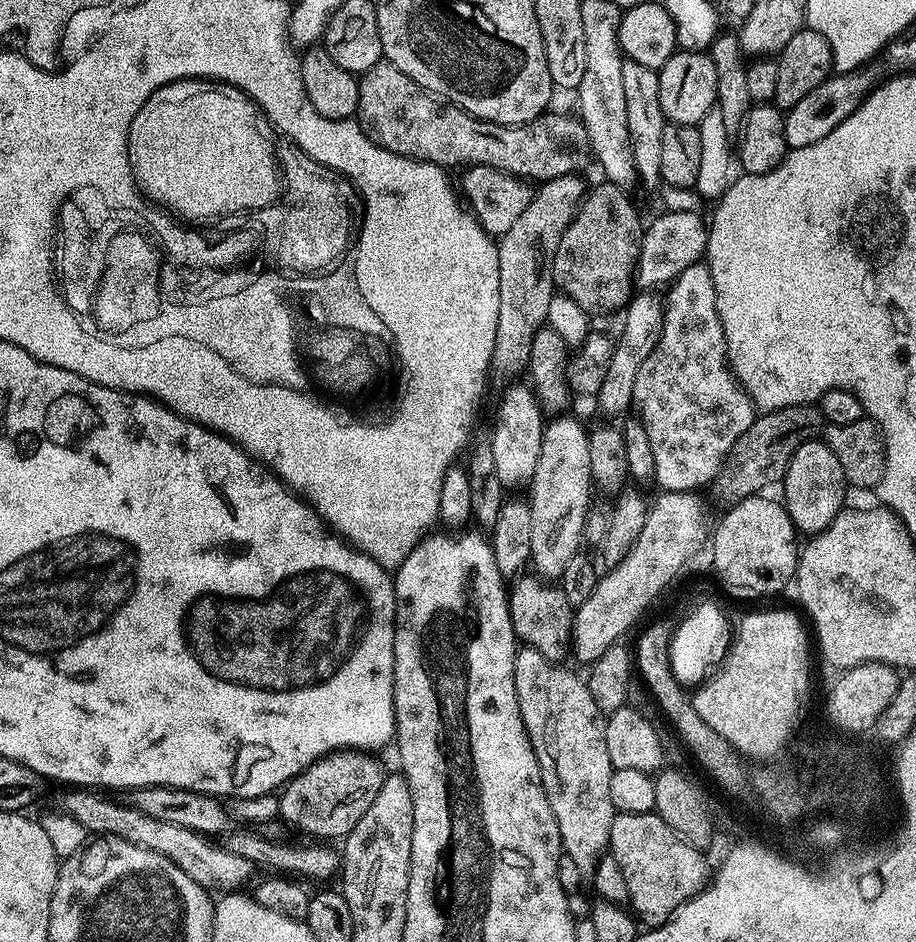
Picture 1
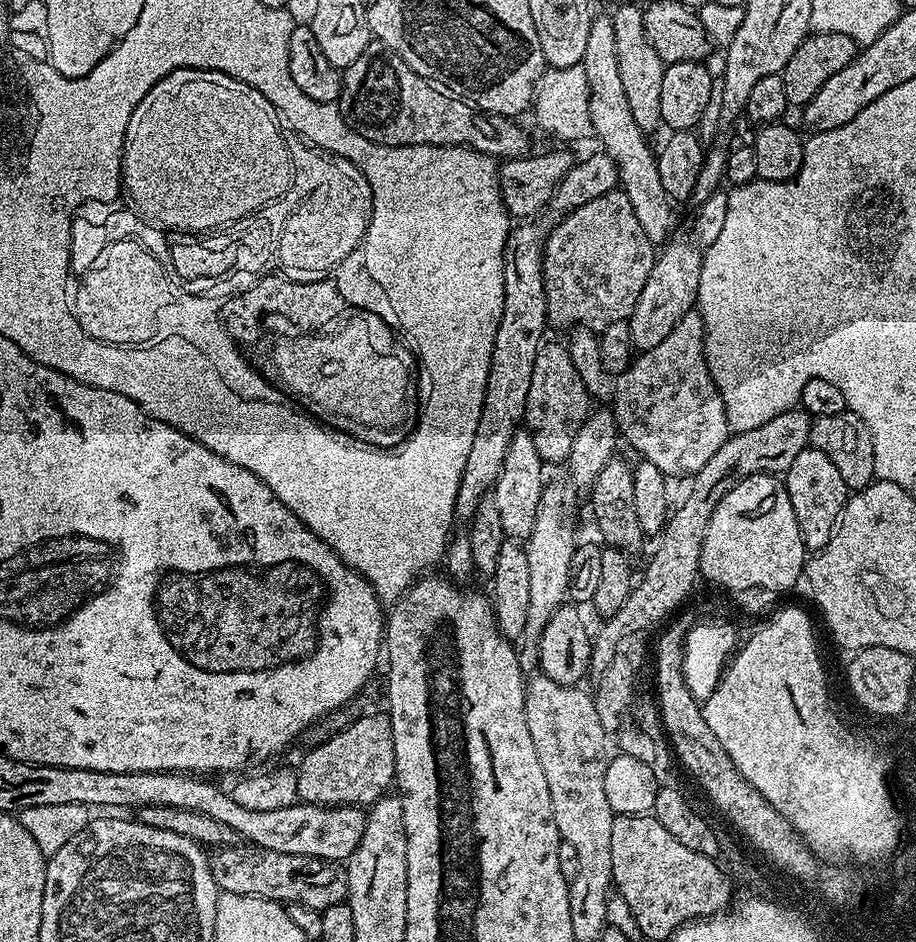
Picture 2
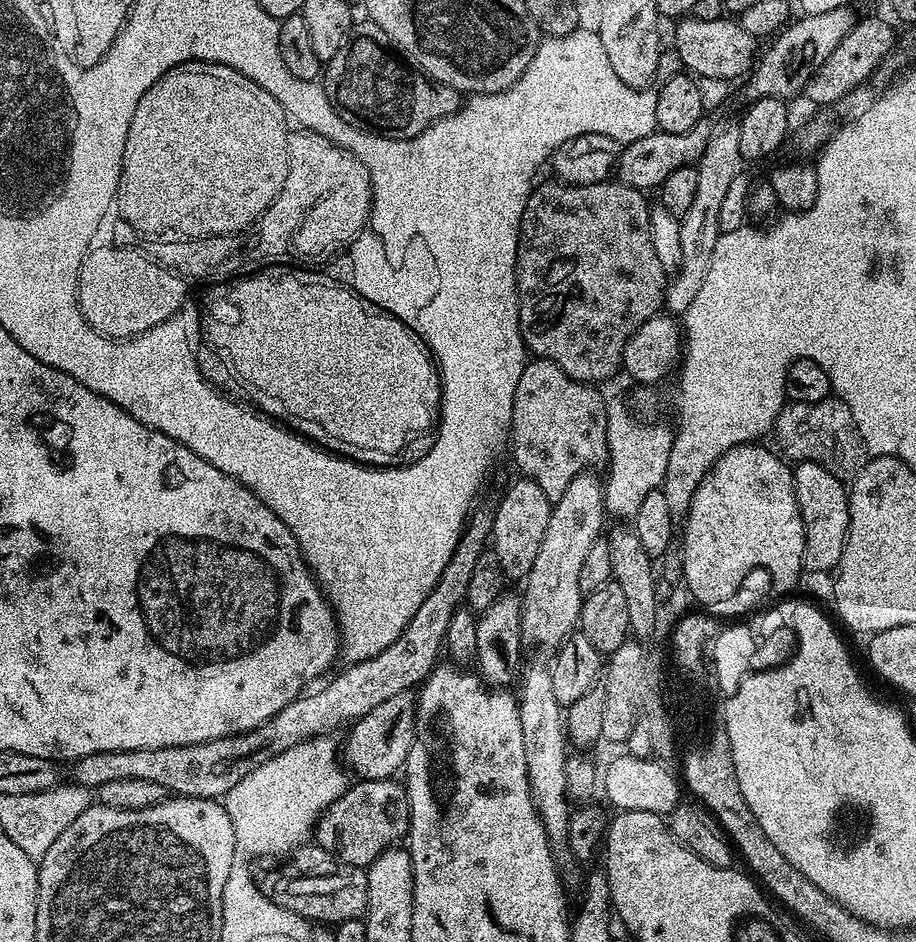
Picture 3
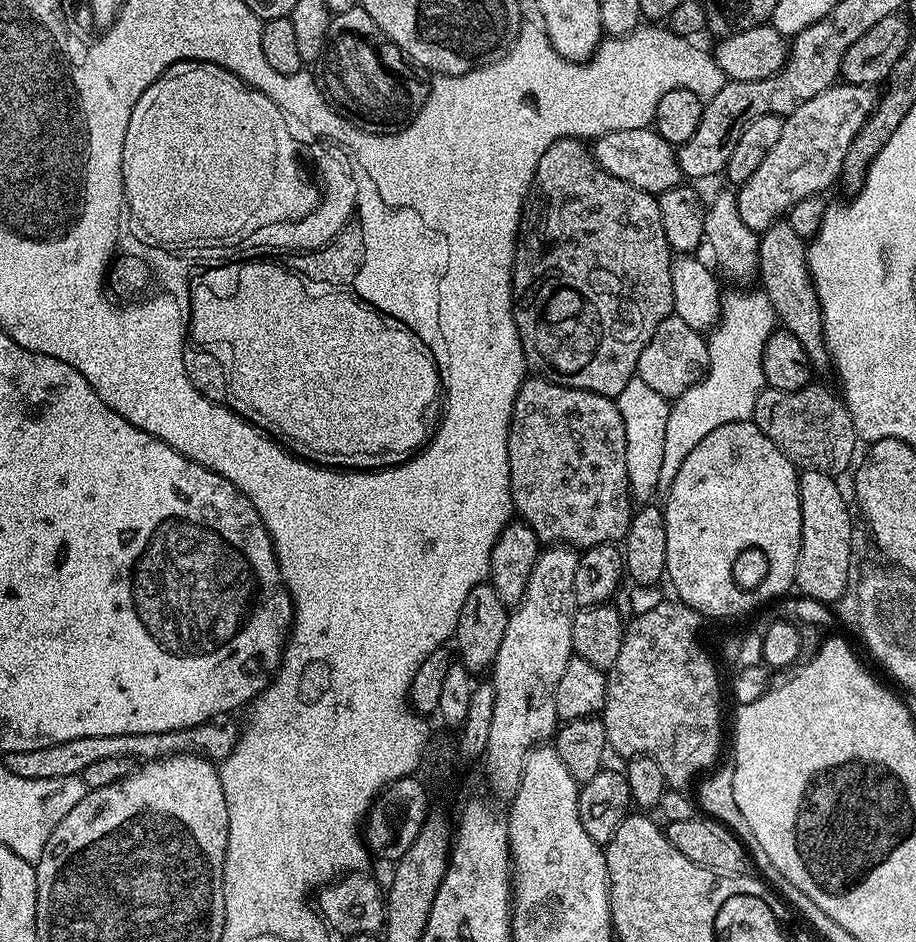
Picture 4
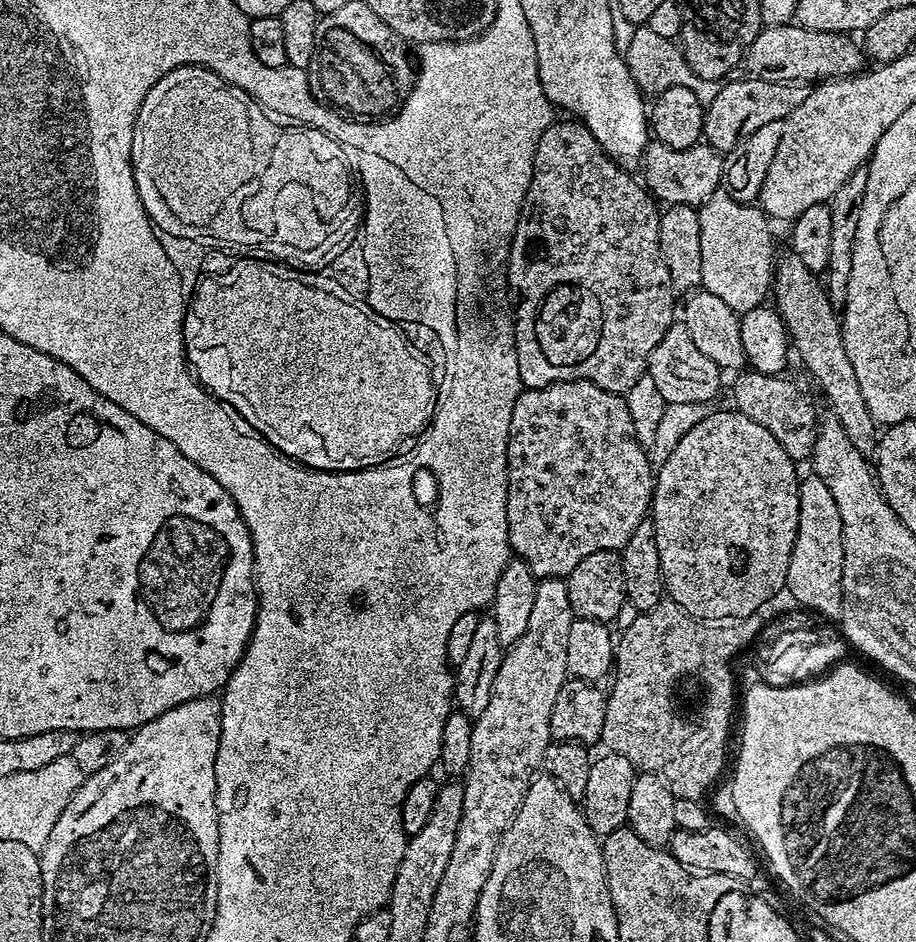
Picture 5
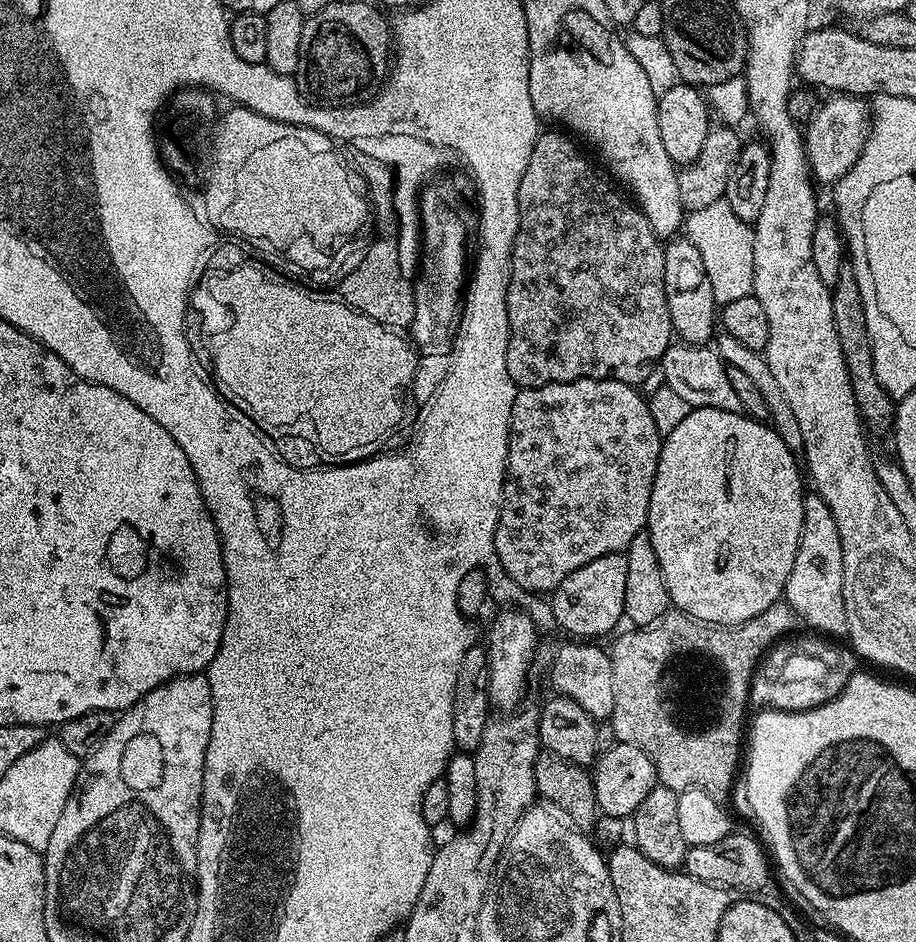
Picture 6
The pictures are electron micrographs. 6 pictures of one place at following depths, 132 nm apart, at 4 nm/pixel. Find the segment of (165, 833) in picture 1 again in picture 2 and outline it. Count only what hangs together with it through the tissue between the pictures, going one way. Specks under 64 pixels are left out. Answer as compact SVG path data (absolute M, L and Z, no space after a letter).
M225 846L211 857L210 863L214 882L220 892L229 892L239 896L257 896L263 900L277 901L285 906L301 904L317 910L343 904L348 899L348 873L339 863L330 860L306 858L302 854L274 854L274 850L255 846Z

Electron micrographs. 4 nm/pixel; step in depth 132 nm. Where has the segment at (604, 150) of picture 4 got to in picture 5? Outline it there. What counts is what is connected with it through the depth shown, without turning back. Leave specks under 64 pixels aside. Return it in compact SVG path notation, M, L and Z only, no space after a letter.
M659 142L649 143L642 157L643 164L642 183L664 206L681 204L699 209L712 195L721 191L724 183L725 157L714 151L707 142L698 143L686 150L674 150Z

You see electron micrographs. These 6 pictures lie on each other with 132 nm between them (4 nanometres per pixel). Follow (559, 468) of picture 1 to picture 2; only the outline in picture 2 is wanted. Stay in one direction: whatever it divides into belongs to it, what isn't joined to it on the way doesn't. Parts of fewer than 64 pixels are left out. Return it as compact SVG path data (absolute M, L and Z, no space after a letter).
M549 483L542 494L542 502L538 506L538 518L534 520L534 530L526 541L528 553L526 554L526 562L530 562L530 614L526 618L526 630L524 635L518 641L518 655L520 658L520 669L525 674L532 674L537 671L540 663L540 635L546 626L546 622L550 622L552 615L559 608L565 607L568 600L568 583L570 582L570 562L572 555L577 550L578 539L576 540L576 526L572 518L575 502L572 501L574 495L573 489L567 483L552 484Z

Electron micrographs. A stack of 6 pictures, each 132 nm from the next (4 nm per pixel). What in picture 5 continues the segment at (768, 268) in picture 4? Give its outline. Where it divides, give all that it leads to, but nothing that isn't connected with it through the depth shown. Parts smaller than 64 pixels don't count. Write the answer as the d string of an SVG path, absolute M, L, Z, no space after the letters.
M785 254L779 257L774 268L775 296L774 307L788 328L793 349L795 353L797 350L803 364L822 388L830 402L833 419L838 420L852 446L857 447L863 456L873 457L880 437L878 425L859 391L858 378L846 351L843 321L831 304L823 281L817 273L808 270L796 255Z

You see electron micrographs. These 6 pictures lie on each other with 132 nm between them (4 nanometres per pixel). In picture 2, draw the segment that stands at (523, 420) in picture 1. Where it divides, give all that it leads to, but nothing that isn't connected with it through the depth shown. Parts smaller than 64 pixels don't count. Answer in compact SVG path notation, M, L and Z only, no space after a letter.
M518 430L510 442L510 450L506 450L502 474L498 474L498 482L490 493L494 502L498 502L498 515L502 518L502 530L507 539L524 542L534 530L534 520L538 518L538 506L546 487L544 471L546 465L538 454L538 446L534 446L534 438L526 430Z

